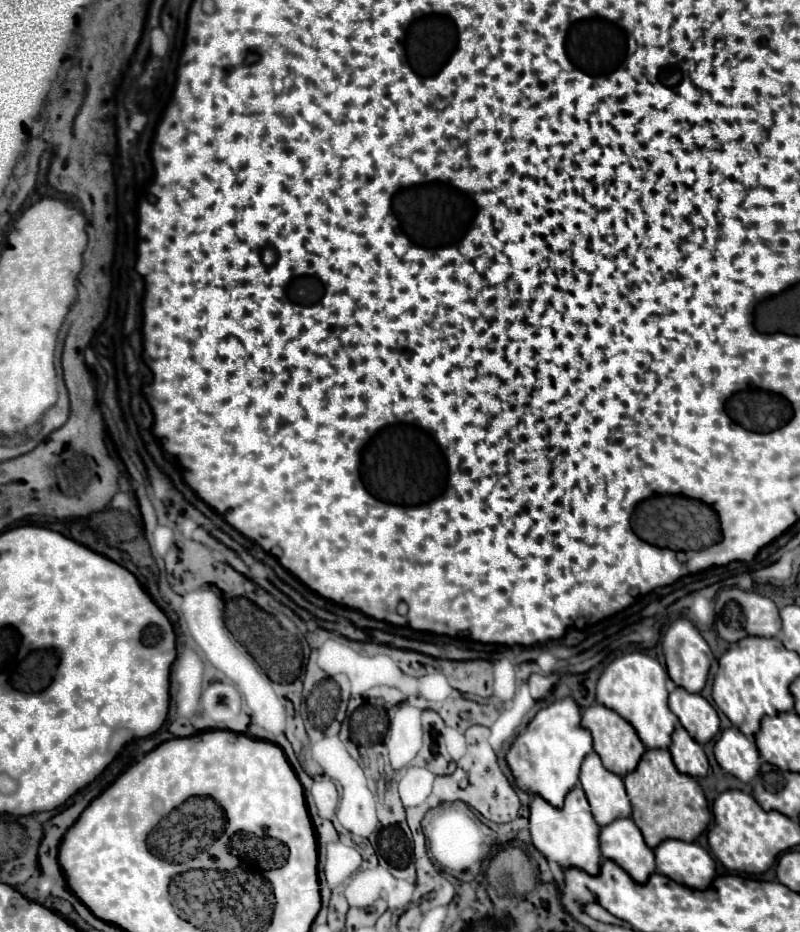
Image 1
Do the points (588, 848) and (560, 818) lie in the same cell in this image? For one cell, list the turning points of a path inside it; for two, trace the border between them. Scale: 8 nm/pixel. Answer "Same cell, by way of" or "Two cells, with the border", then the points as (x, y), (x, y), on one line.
Same cell, by way of (570, 836)

